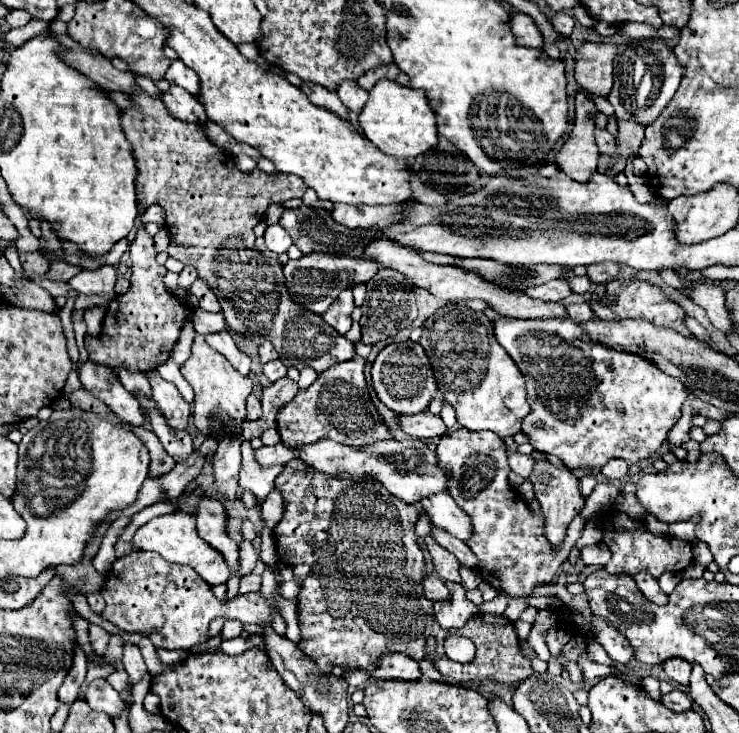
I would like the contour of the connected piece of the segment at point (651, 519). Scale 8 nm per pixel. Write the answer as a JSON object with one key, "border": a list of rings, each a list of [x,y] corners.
{"border":[[[646,515],[646,519],[644,519],[644,525],[654,533],[654,535],[668,535],[668,529],[666,529],[666,525],[664,523],[660,523],[654,515]]]}

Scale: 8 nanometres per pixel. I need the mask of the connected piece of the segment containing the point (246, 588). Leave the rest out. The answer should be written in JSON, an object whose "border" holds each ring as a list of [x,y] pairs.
{"border":[[[250,573],[250,575],[244,575],[240,579],[240,595],[244,593],[252,593],[252,591],[260,591],[260,583],[262,583],[262,577],[256,575],[256,573]]]}

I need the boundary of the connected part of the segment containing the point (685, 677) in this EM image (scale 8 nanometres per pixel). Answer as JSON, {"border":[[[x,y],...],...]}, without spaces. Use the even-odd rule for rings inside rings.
{"border":[[[672,657],[668,661],[664,661],[664,671],[670,679],[674,679],[680,685],[688,685],[690,683],[690,663],[680,659],[680,657]]]}

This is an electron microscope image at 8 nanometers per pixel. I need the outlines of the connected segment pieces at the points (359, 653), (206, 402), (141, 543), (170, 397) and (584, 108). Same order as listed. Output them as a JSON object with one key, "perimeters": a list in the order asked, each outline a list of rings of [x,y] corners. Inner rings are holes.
{"perimeters":[[[[284,469],[276,477],[276,487],[286,499],[284,517],[274,527],[276,553],[286,565],[306,563],[310,567],[310,577],[302,583],[298,595],[302,635],[298,647],[320,665],[320,671],[332,673],[334,667],[374,671],[380,655],[386,651],[398,651],[420,661],[426,653],[426,635],[434,635],[438,639],[438,651],[444,651],[448,631],[440,629],[436,617],[432,617],[434,603],[428,601],[424,589],[420,589],[426,561],[414,533],[420,515],[414,505],[404,505],[398,497],[384,493],[384,485],[376,485],[376,481],[324,477],[324,473],[316,473],[314,469]]],[[[202,335],[194,339],[190,359],[180,367],[184,379],[194,389],[194,425],[204,437],[222,441],[224,437],[242,439],[242,423],[246,421],[246,399],[254,389],[250,377],[240,375],[224,355],[214,351]]],[[[184,511],[160,515],[160,517],[154,517],[152,521],[148,521],[146,525],[142,525],[136,531],[132,543],[134,543],[134,547],[138,547],[142,551],[156,551],[156,553],[160,553],[170,563],[190,565],[210,585],[226,583],[228,581],[228,567],[224,563],[224,557],[216,549],[208,547],[208,543],[198,537],[194,525],[196,525],[194,517],[190,513],[184,513]]],[[[158,371],[148,373],[148,377],[152,383],[152,399],[160,407],[160,413],[168,423],[168,427],[176,431],[186,431],[190,421],[190,405],[180,397],[178,389],[172,383],[164,381],[158,375]]],[[[578,91],[574,129],[568,141],[564,143],[564,147],[560,149],[560,153],[556,155],[556,163],[560,165],[560,169],[568,177],[580,183],[590,181],[590,177],[598,171],[600,151],[594,139],[594,131],[596,131],[594,115],[596,113],[598,113],[598,107],[592,101],[592,97]]]]}

